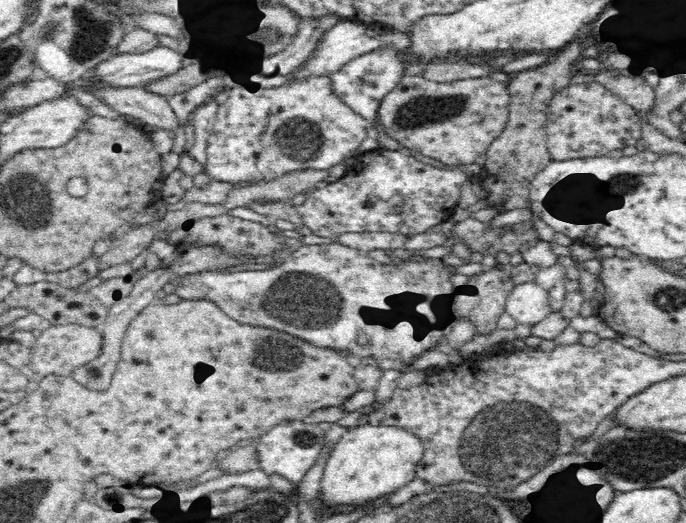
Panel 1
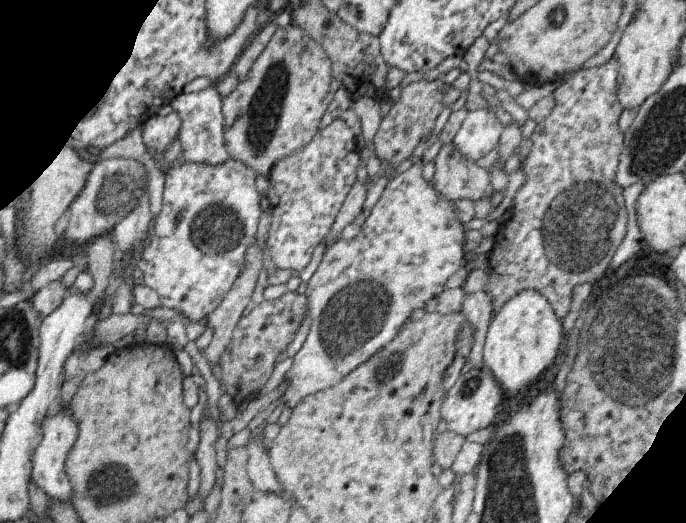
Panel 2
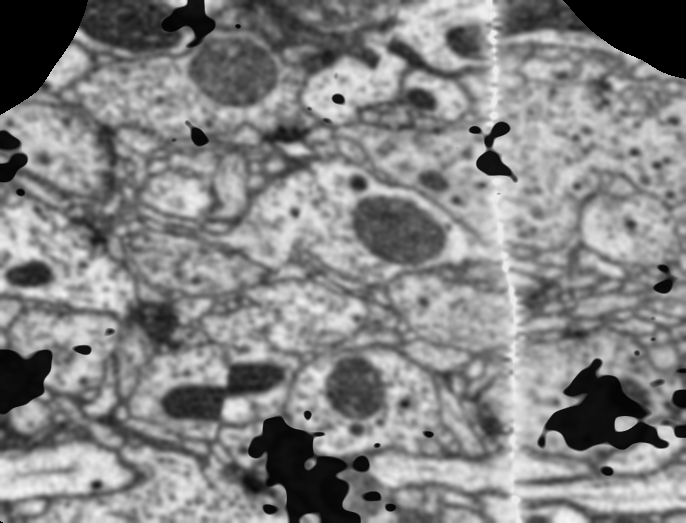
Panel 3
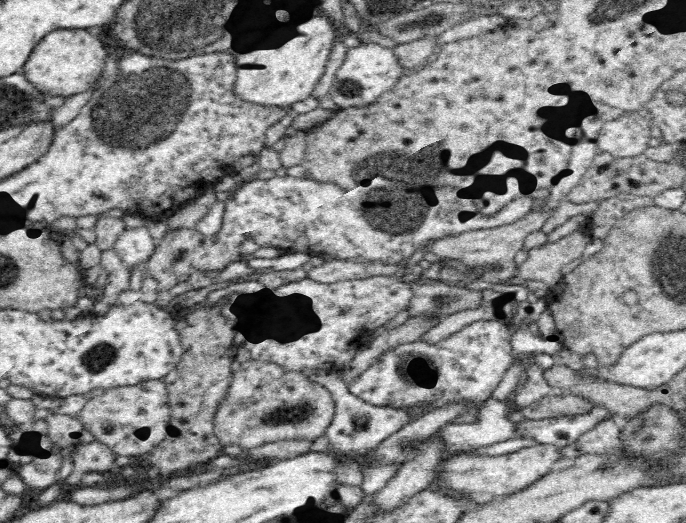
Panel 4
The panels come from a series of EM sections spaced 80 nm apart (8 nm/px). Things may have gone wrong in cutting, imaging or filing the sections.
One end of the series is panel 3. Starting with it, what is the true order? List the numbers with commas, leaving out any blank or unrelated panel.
3, 2, 1, 4

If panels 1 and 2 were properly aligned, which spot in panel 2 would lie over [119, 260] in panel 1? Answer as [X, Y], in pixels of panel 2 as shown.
[215, 445]

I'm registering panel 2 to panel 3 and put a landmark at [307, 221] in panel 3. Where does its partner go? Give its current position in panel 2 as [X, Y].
[391, 234]

